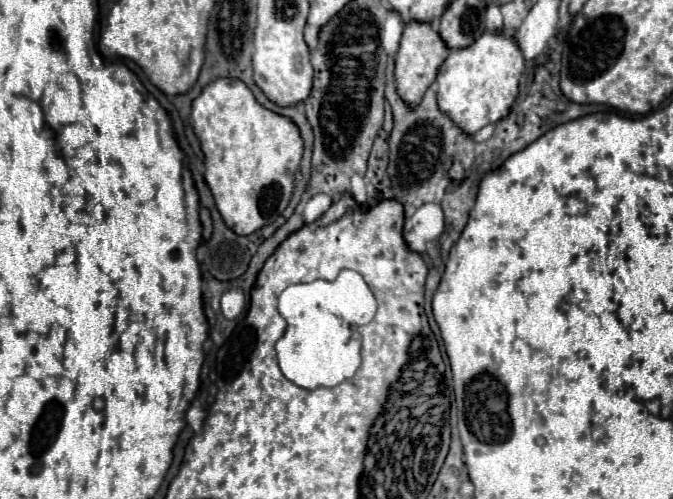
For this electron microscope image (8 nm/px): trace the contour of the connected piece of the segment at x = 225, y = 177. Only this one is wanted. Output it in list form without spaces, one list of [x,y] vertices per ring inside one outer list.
[[[218,79],[210,83],[198,99],[194,99],[192,127],[204,153],[204,181],[214,197],[216,209],[220,211],[224,223],[238,235],[250,235],[260,227],[276,221],[276,217],[286,209],[292,197],[294,173],[300,165],[304,151],[298,127],[290,119],[258,105],[250,89],[238,79]]]

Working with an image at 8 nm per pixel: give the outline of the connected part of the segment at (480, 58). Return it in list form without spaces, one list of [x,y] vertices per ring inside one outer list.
[[[484,31],[472,45],[452,49],[438,69],[438,107],[466,133],[476,133],[488,123],[506,117],[518,95],[524,55],[512,35]]]

